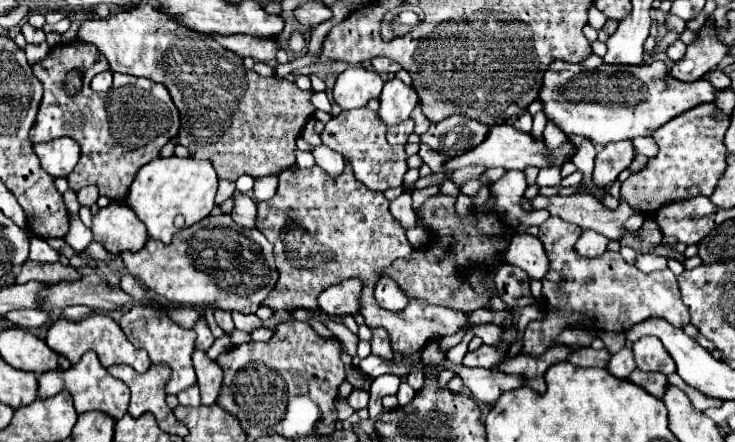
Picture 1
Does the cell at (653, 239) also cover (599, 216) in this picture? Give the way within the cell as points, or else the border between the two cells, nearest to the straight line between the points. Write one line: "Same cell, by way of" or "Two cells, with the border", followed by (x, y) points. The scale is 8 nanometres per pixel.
Two cells, with the border (618, 240), (621, 238), (621, 235), (625, 231), (636, 231), (637, 229), (640, 229), (644, 221)

